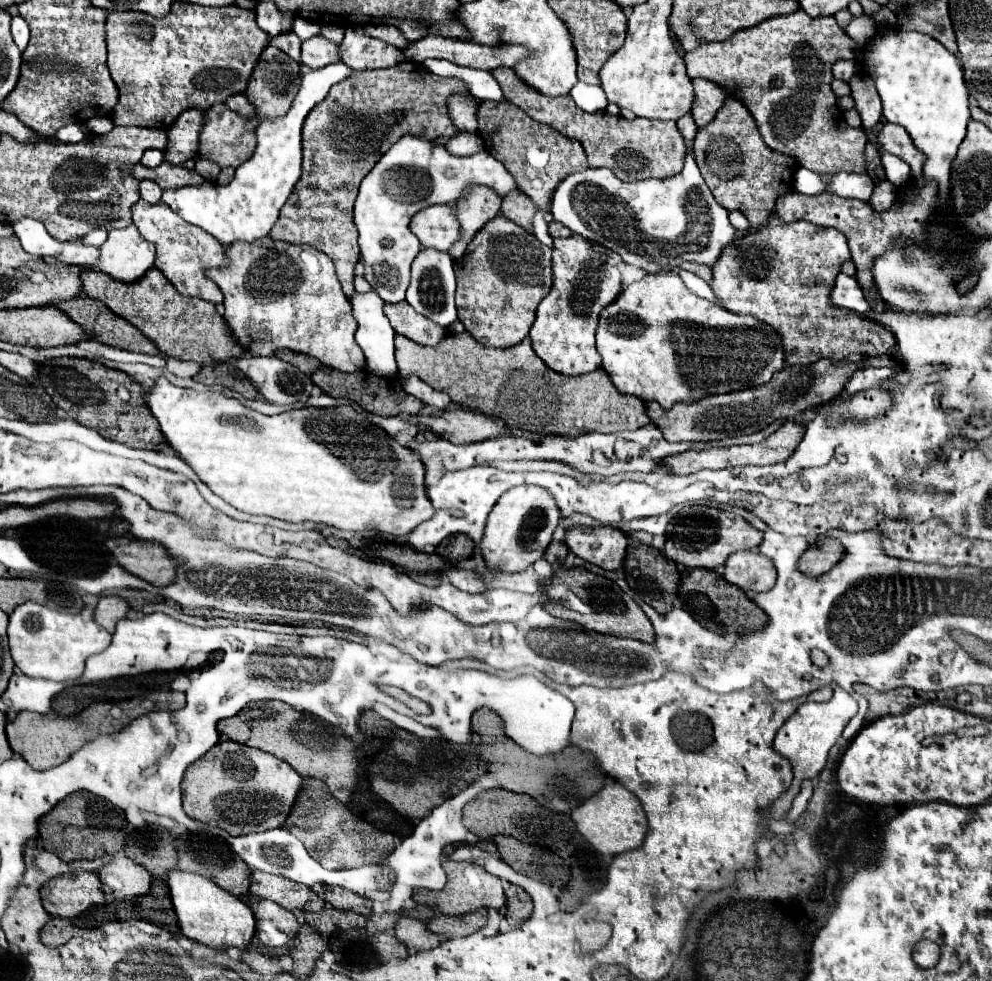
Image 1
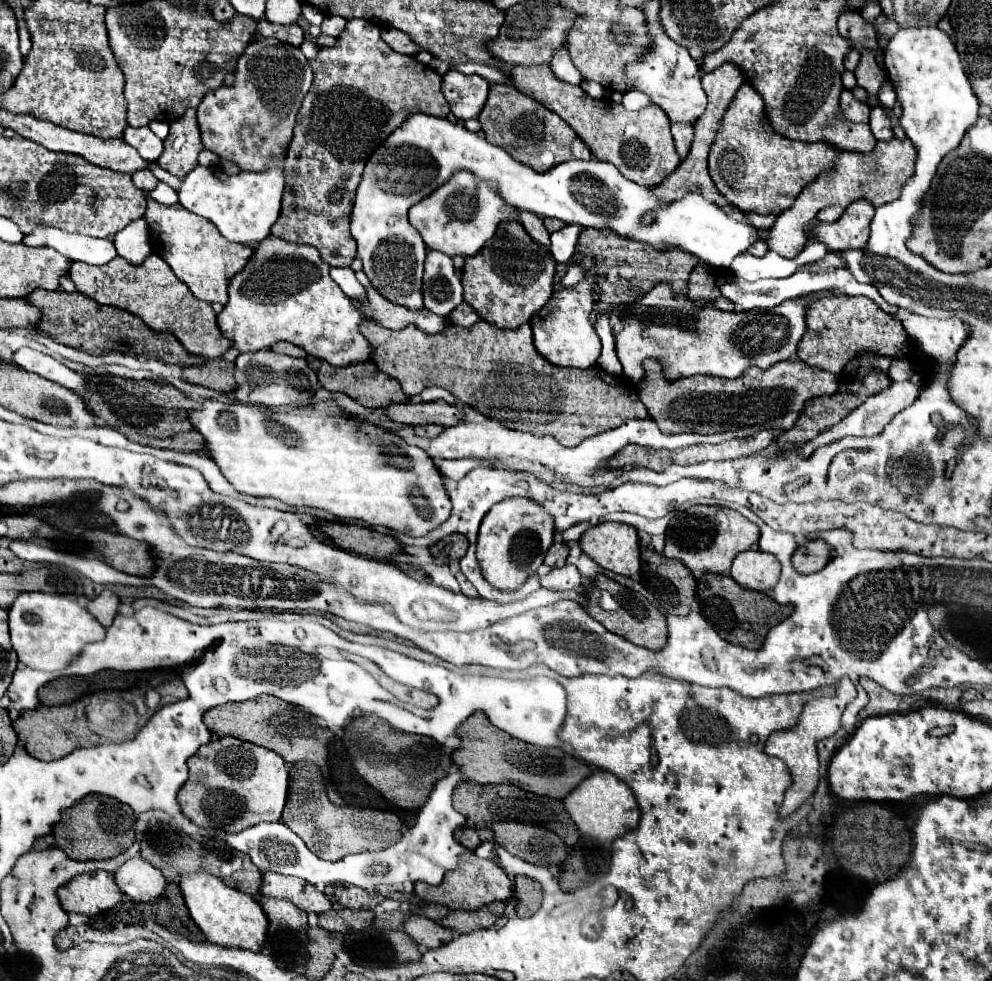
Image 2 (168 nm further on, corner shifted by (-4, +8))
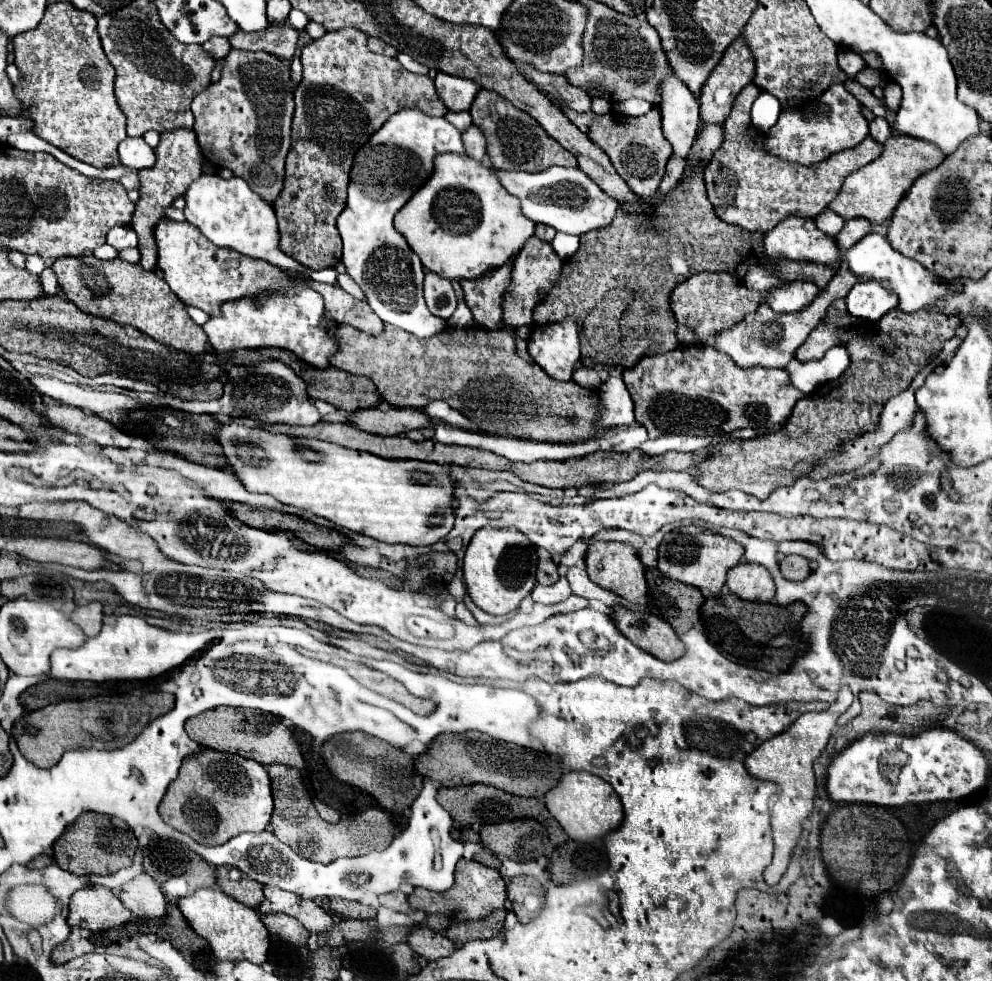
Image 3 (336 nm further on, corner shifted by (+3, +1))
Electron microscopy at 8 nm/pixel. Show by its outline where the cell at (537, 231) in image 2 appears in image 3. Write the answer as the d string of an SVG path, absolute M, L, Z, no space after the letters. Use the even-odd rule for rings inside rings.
M532 236L526 242L526 248L522 248L522 254L516 256L514 268L512 268L512 278L510 286L506 288L504 294L504 304L502 304L502 314L504 314L504 324L518 328L518 326L530 326L532 324L532 312L534 308L546 298L548 290L558 282L562 270L562 260L554 252L550 242L538 240Z

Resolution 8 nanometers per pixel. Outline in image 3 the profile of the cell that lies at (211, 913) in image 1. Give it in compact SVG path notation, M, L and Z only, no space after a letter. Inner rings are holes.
M200 888L192 896L180 898L178 908L182 910L188 924L196 930L196 934L208 940L218 960L228 960L228 962L248 960L252 964L266 962L270 948L270 934L256 910L250 910L244 904L236 902L234 898L226 896L220 888Z

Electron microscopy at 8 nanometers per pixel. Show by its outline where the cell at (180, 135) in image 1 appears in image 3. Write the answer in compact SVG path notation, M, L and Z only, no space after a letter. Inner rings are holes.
M178 128L174 132L164 132L160 136L160 144L156 146L156 164L150 170L140 170L140 200L136 202L136 210L132 216L132 230L138 234L138 250L142 254L140 264L144 270L156 268L156 244L154 244L154 226L164 218L164 210L172 206L172 202L186 194L188 186L202 176L202 152L196 142L196 134L188 128Z

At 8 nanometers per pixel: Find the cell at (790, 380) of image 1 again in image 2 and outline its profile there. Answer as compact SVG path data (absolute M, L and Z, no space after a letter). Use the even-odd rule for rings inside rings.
M653 359L645 361L645 379L637 383L637 393L647 407L653 421L667 435L675 433L723 433L749 425L767 425L769 421L787 415L789 411L801 413L805 403L815 397L831 395L837 391L837 375L811 367L801 359L781 361L769 369L747 369L739 379L715 379L707 375L683 377L681 381L667 381L661 365Z

